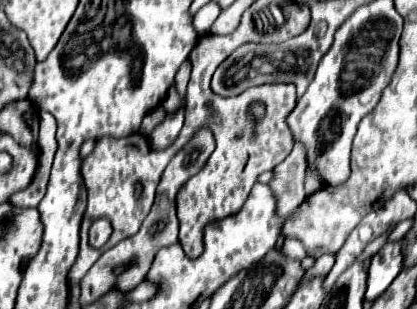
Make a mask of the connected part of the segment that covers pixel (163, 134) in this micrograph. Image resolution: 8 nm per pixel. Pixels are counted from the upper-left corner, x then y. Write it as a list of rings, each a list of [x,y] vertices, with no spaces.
[[[184,104],[174,114],[166,114],[164,120],[152,130],[150,144],[156,150],[162,150],[162,148],[170,146],[176,140],[176,136],[180,134],[180,130],[182,130],[182,122],[184,122]]]

